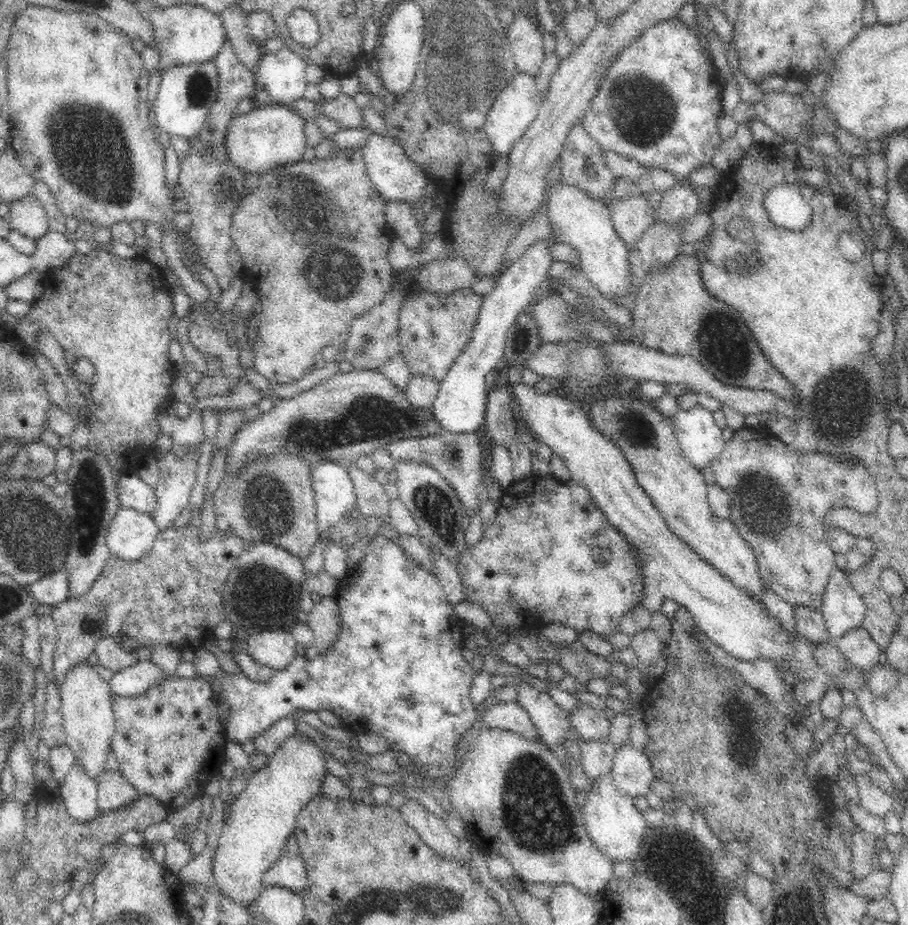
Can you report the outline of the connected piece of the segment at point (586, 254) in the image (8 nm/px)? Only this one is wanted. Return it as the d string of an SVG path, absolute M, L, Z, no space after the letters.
M558 178L554 188L550 188L547 196L553 235L580 253L579 270L586 274L586 278L604 298L624 304L624 298L632 296L634 292L634 271L630 265L628 249L618 238L611 215L599 200L586 196L571 186L565 186L561 183L561 178Z

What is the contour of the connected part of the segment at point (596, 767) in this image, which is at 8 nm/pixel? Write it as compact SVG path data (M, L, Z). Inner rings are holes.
M608 740L582 741L579 745L579 764L591 780L600 780L611 772L617 748Z

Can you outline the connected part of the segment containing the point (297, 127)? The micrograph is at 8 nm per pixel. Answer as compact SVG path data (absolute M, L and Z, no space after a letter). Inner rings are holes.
M260 105L248 112L248 114L234 116L234 120L230 122L228 128L227 146L228 157L230 161L244 171L257 174L267 173L283 164L295 163L303 160L304 151L309 147L307 144L305 130L305 121L300 114L287 105Z

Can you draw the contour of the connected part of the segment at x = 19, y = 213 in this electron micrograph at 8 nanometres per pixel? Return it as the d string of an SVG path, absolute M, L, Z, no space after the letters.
M33 195L13 201L9 223L11 230L15 230L23 238L28 238L28 240L37 243L50 230L49 217L50 215L44 210L42 203Z

